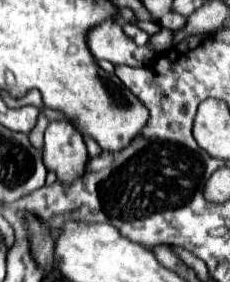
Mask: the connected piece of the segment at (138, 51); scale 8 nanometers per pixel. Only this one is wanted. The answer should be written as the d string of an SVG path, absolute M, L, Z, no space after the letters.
M102 22L90 28L86 42L94 58L110 60L112 64L126 66L146 66L154 58L154 52L148 46L136 46L116 22Z

